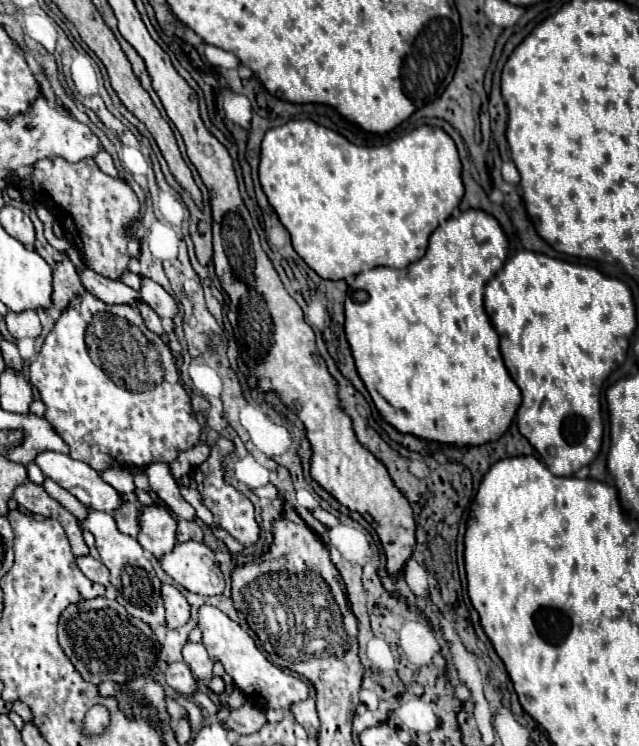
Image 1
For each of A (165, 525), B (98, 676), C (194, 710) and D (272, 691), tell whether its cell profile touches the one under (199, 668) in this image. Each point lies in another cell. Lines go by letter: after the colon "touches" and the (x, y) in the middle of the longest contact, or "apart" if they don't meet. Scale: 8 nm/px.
A: apart
B: apart
C: apart
D: touches (207, 651)

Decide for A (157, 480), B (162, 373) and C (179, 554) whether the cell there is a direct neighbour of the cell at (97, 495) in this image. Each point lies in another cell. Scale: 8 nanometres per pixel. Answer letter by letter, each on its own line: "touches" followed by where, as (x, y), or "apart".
A: apart
B: touches (85, 463)
C: apart

